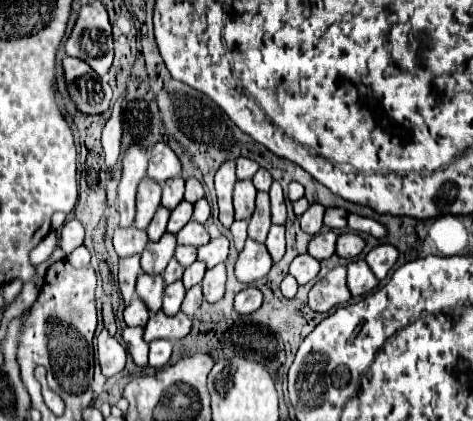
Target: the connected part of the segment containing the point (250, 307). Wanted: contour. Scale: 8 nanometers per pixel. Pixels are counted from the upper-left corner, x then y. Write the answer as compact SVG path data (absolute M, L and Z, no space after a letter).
M253 285L245 287L243 291L239 291L235 295L235 311L243 313L243 315L257 311L261 307L261 303L263 303L263 293Z

